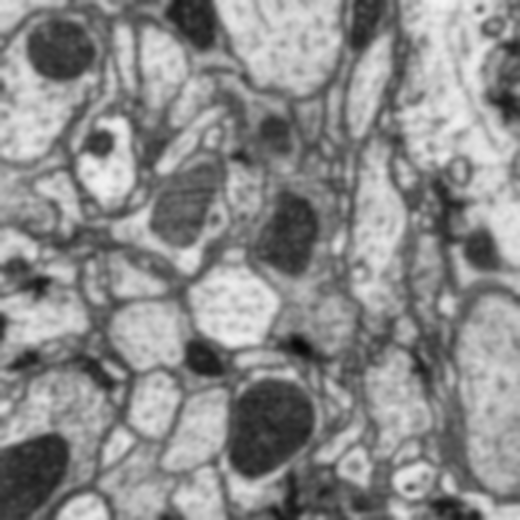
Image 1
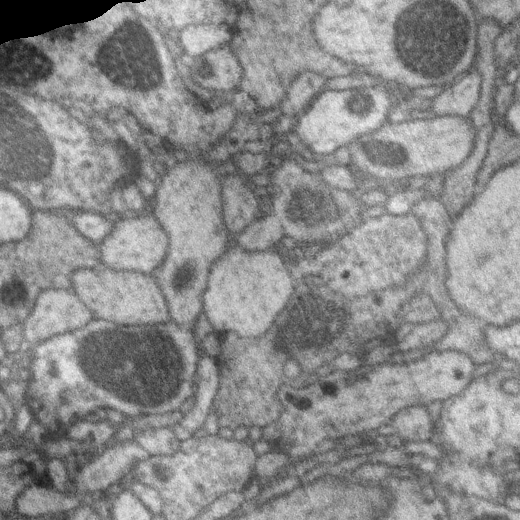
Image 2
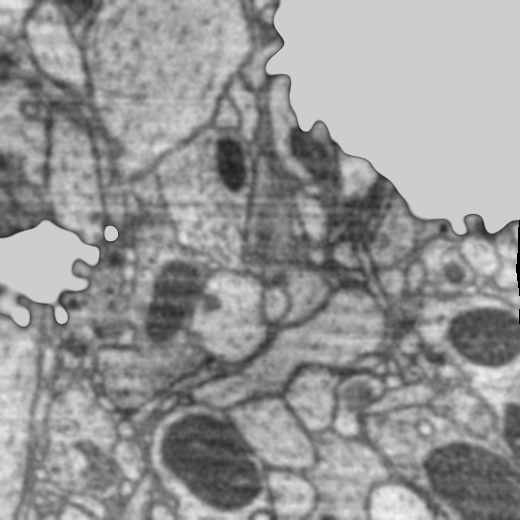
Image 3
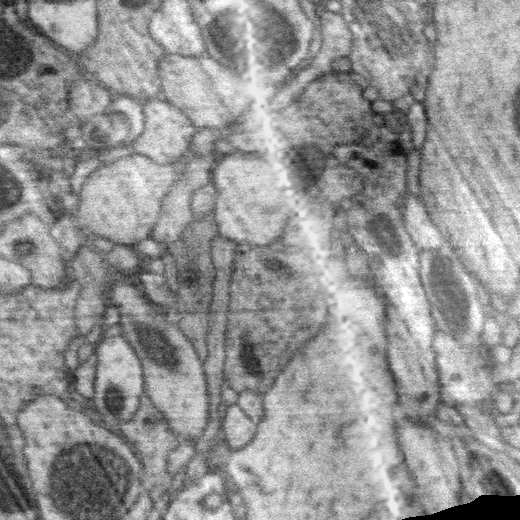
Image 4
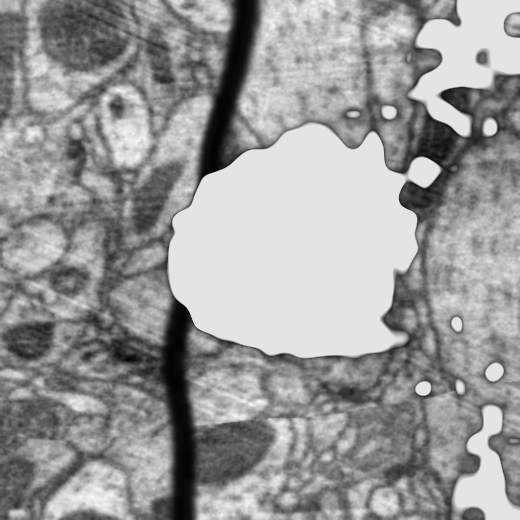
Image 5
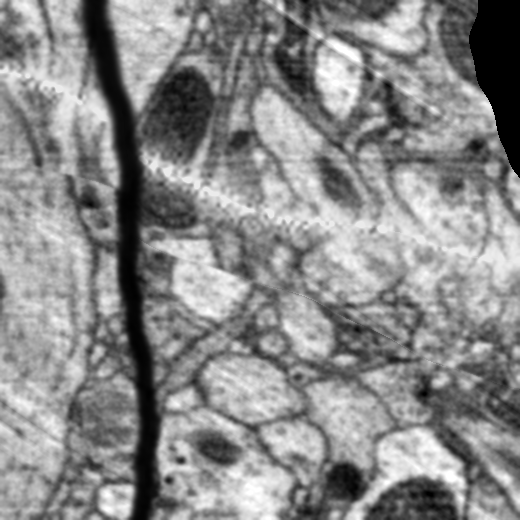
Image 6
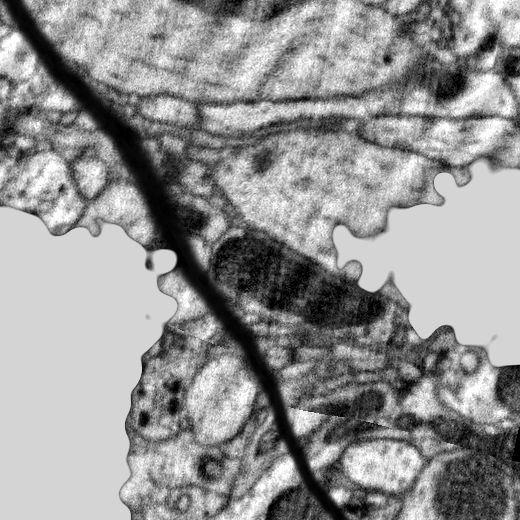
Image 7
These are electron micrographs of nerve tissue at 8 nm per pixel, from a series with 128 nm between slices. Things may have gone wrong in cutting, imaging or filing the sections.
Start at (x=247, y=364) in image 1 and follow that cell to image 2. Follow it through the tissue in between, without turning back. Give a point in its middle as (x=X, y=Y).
(x=194, y=420)

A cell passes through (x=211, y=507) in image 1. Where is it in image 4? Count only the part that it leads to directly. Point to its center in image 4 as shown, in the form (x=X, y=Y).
(x=171, y=27)

